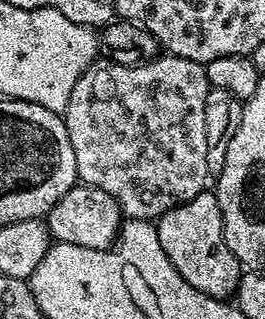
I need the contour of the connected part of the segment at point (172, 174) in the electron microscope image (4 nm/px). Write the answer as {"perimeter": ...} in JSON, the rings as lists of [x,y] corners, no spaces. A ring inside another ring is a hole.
{"perimeter":[[[160,54],[153,60],[145,60],[133,66],[121,66],[106,58],[96,59],[95,63],[90,64],[81,74],[81,78],[77,78],[73,86],[73,94],[69,94],[67,108],[61,113],[69,134],[69,142],[73,142],[73,158],[77,158],[79,180],[91,188],[105,190],[105,194],[109,194],[117,201],[124,217],[133,220],[158,221],[159,217],[173,210],[178,204],[184,204],[197,198],[197,194],[201,194],[208,187],[207,179],[212,175],[205,146],[205,98],[208,87],[206,67],[189,58]]]}

